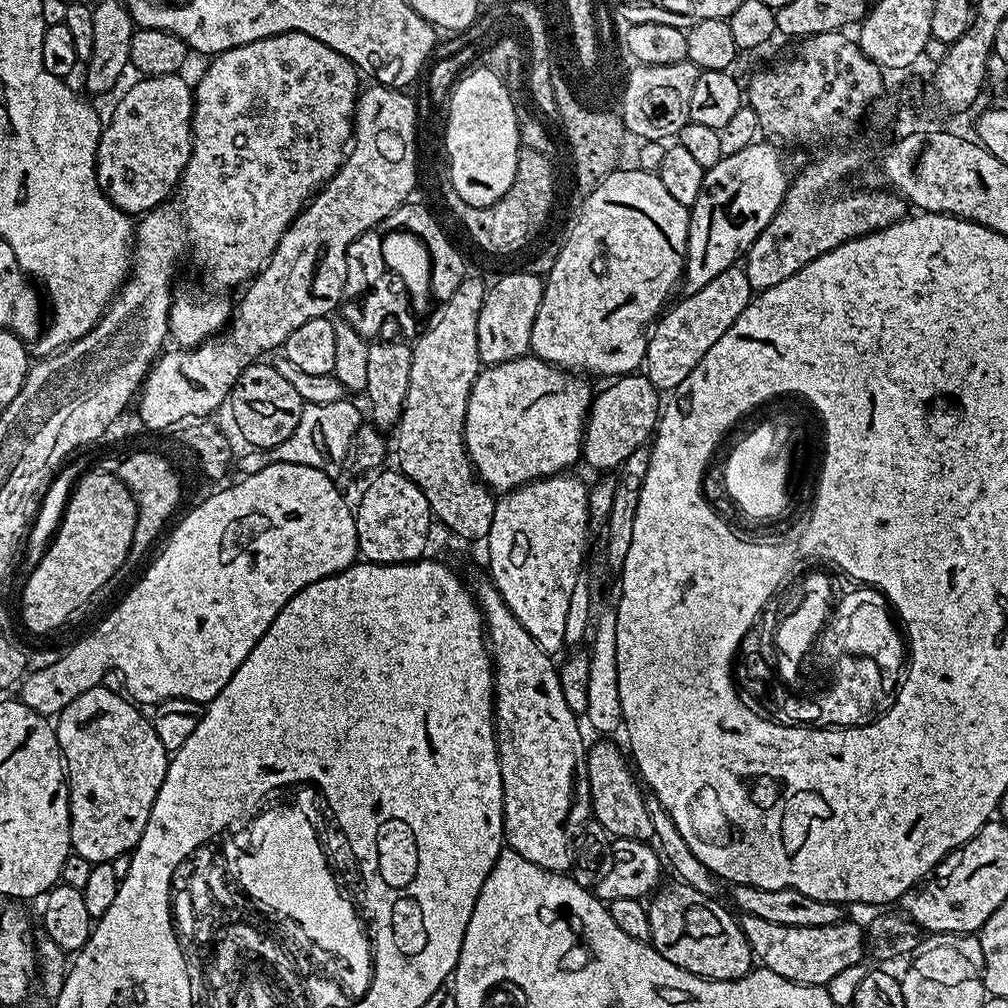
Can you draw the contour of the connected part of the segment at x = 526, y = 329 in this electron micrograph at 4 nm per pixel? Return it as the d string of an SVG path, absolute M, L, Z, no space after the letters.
M523 270L508 272L497 278L484 293L482 314L478 314L478 354L481 365L510 362L519 356L529 355L532 343L530 334L534 330L534 318L538 318L538 306L542 306L544 280L539 275Z

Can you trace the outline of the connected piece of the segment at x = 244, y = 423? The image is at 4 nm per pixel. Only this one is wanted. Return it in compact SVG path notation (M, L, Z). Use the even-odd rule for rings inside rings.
M264 363L245 366L226 404L229 409L232 407L232 420L241 438L256 448L271 450L294 434L294 426L298 426L298 421L302 419L305 403L302 394L298 394L298 390L294 390L294 386L290 386L282 374L278 374L275 363Z

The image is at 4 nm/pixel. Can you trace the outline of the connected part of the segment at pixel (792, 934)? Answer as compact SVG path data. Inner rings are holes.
M743 913L738 921L753 955L763 967L802 985L829 985L830 980L864 958L866 952L863 927L847 920L830 926L780 926L758 915Z

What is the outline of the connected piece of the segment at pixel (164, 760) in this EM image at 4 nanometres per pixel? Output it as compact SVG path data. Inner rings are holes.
M103 686L86 690L86 694L78 694L70 706L66 706L60 711L59 716L55 717L54 727L56 729L56 741L60 743L60 755L64 757L66 765L66 779L68 781L68 809L70 810L70 822L72 823L72 851L77 856L86 858L91 864L106 864L118 858L124 853L131 853L136 844L142 838L146 830L146 822L150 818L150 810L154 806L154 798L158 798L158 790L162 790L162 782L168 773L168 762L170 754L158 742L158 734L154 734L154 726L147 715L140 712L141 709L127 695L119 691L112 691Z

